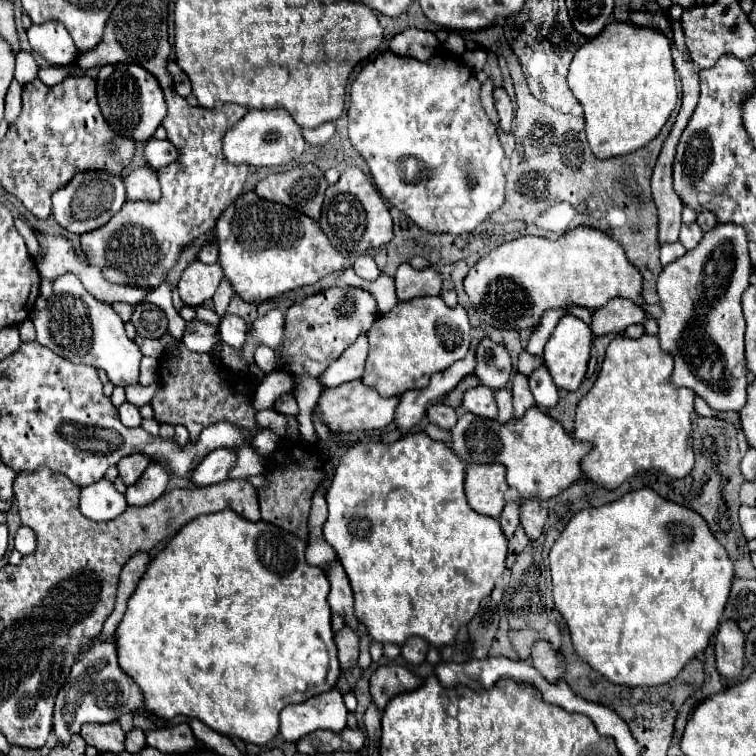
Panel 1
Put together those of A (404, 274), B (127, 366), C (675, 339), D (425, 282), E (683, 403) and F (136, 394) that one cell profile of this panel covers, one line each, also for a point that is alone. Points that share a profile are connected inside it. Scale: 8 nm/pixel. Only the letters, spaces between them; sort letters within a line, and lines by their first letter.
A D
B
C
E
F

